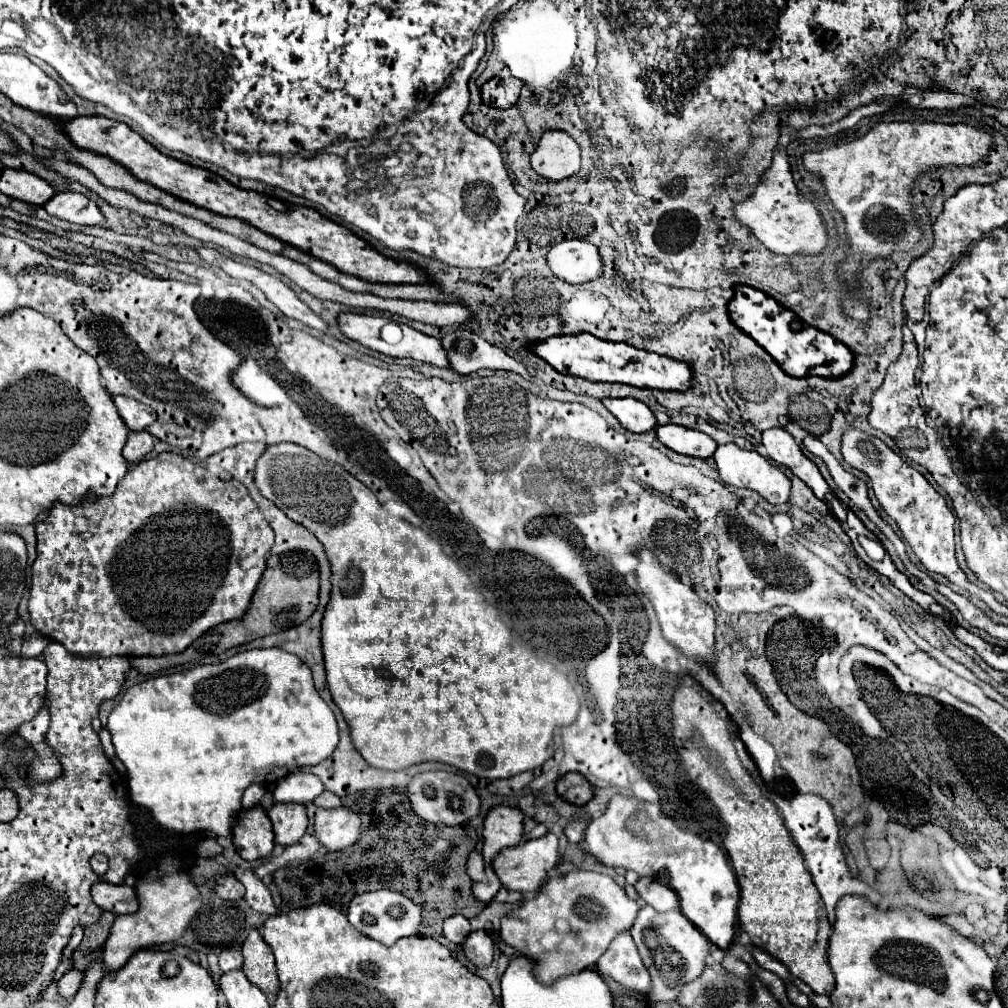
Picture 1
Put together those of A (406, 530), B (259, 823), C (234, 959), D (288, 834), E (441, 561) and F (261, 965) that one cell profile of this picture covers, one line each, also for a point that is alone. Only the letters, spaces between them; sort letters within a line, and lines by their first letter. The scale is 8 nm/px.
A E
B
C
D
F

